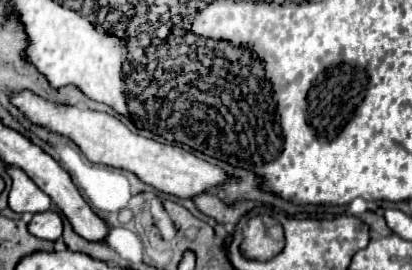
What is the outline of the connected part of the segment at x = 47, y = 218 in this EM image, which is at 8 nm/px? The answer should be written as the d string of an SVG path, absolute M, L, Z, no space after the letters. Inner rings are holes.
M43 211L43 213L35 213L31 223L29 223L29 231L39 237L39 239L49 239L55 241L61 237L63 233L63 219L59 213L55 211Z

